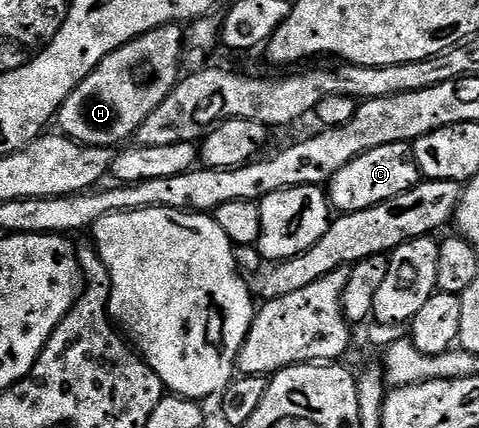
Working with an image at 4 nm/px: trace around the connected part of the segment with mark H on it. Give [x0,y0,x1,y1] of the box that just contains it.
[59,24,185,147]

